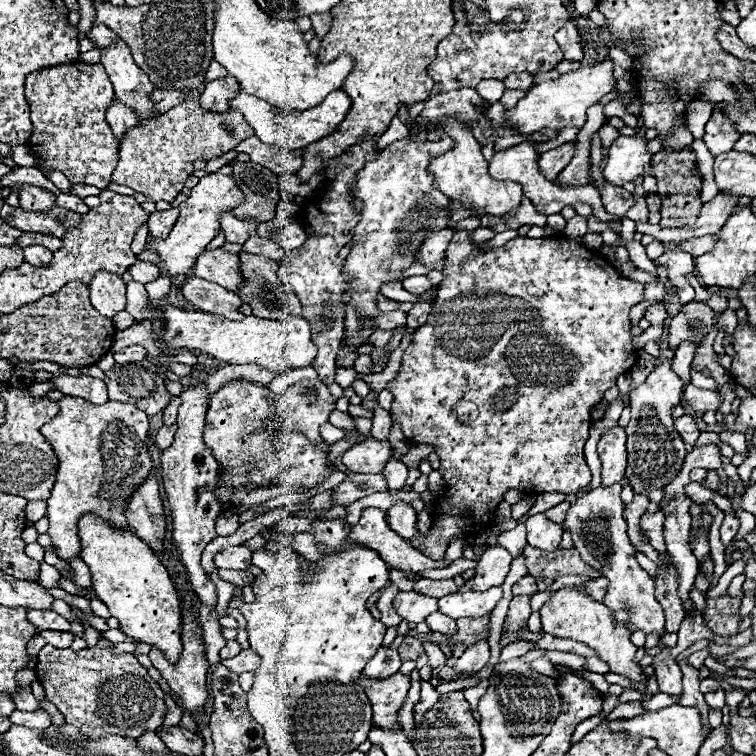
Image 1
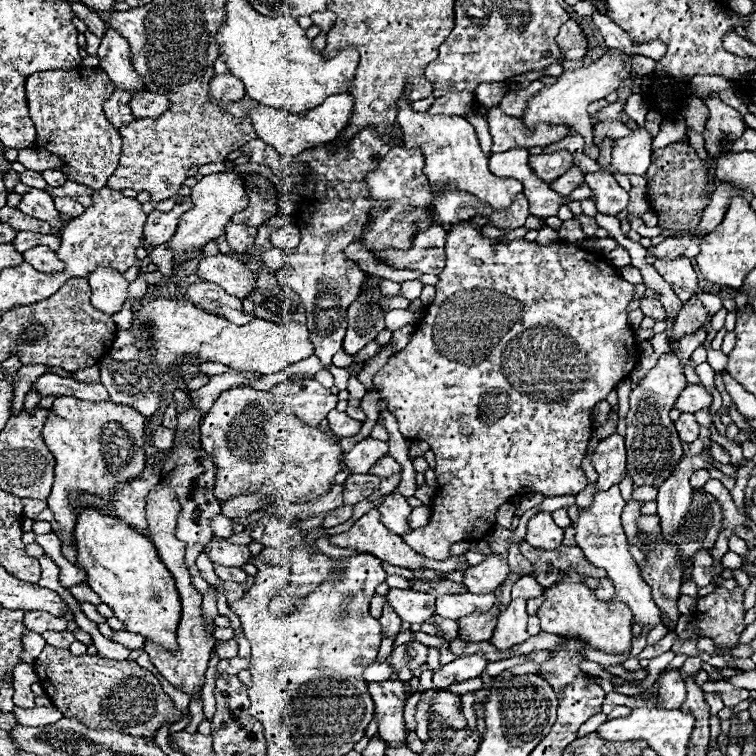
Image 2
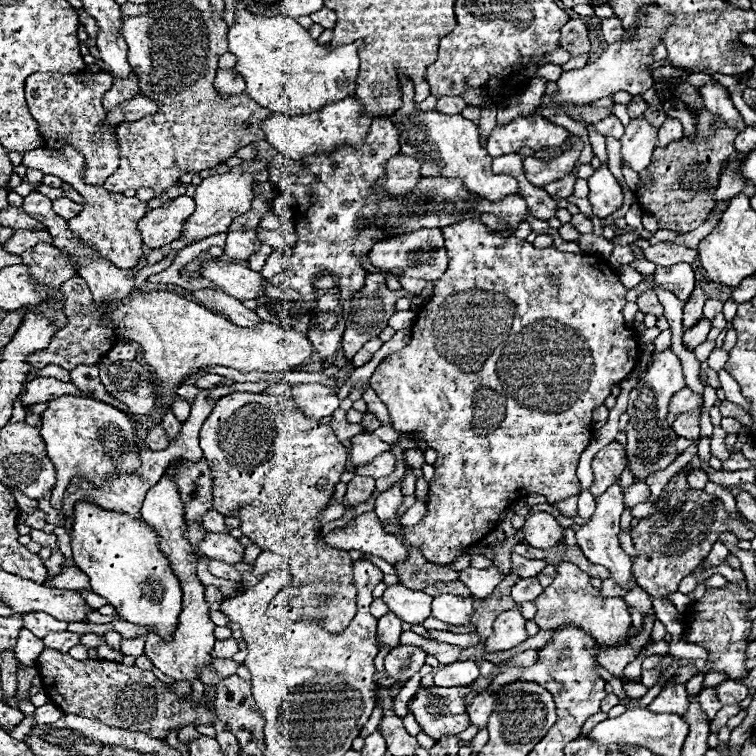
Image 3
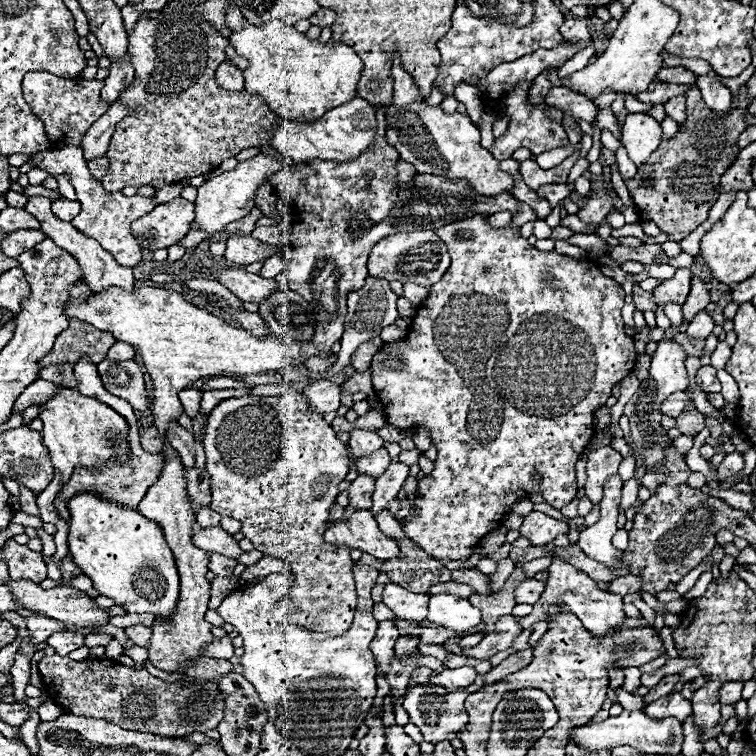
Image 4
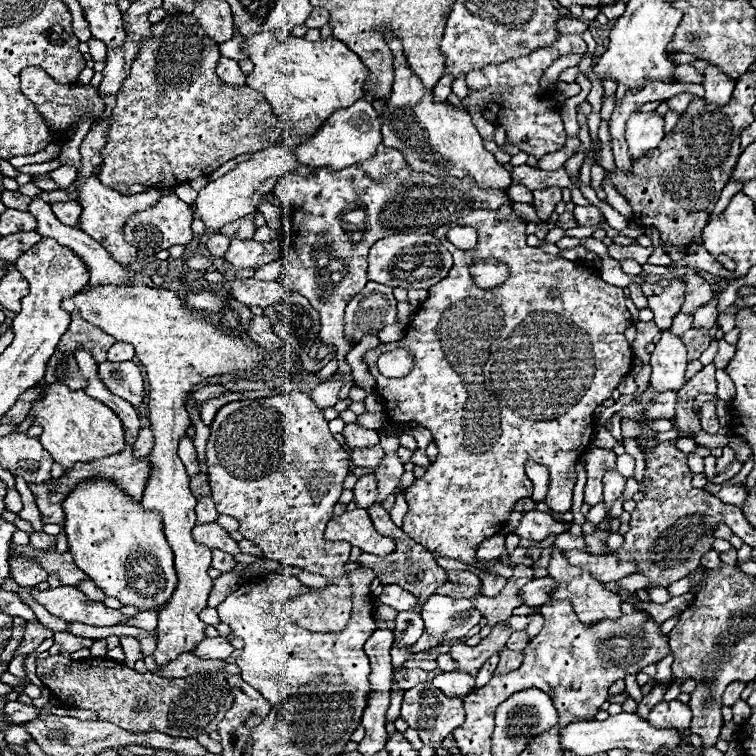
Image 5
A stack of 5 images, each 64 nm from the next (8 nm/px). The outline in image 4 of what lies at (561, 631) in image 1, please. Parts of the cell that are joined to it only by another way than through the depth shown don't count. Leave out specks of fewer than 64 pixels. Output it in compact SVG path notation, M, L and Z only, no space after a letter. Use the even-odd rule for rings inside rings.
M554 558L550 568L548 568L548 582L546 582L546 590L542 592L540 600L536 602L534 610L528 616L524 618L517 617L518 623L523 629L530 628L534 622L540 622L540 620L548 620L546 616L546 608L552 606L552 604L558 604L558 606L568 606L568 610L572 614L576 614L580 618L580 622L584 624L586 630L590 630L594 636L604 636L612 626L624 622L626 614L622 612L622 596L618 594L612 594L612 592L604 592L596 586L596 582L586 576L584 572L576 570L572 564L564 562L562 558Z

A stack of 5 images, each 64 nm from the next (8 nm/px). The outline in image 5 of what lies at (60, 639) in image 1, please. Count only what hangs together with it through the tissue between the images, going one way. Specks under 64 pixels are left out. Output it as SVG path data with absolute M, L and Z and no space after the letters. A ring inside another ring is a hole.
M56 632L54 642L62 646L60 652L78 652L82 648L92 646L90 638L80 638L80 636L74 636L74 634L68 634L68 632Z

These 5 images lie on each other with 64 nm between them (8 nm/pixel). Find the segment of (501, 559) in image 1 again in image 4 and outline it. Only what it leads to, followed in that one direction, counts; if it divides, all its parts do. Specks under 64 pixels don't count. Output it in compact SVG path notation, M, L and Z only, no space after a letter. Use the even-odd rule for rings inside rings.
M454 570L452 580L472 586L476 590L476 594L488 594L488 590L490 590L488 576L482 572L476 572L476 570Z

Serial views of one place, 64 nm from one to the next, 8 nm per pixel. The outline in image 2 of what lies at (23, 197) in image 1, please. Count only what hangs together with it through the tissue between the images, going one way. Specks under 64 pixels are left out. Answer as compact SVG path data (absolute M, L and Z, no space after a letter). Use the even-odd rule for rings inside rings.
M32 188L20 202L18 206L24 214L32 216L32 218L38 218L38 220L44 220L52 226L52 234L56 234L56 238L62 236L62 230L64 230L64 220L62 216L54 210L54 204L52 204L52 196L48 196L44 190L38 190L38 188Z

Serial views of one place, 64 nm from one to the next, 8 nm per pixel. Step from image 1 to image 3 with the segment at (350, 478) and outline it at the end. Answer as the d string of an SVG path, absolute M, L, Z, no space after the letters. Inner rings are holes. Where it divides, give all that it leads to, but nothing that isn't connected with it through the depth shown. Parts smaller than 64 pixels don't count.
M356 476L352 482L348 482L348 494L346 494L348 504L352 508L356 508L362 502L370 500L370 496L374 492L374 486L376 486L376 482L370 476Z

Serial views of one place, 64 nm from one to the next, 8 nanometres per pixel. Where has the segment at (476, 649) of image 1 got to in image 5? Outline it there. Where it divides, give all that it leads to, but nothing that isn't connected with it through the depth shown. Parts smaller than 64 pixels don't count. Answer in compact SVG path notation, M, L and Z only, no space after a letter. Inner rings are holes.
M442 672L432 680L432 684L450 698L464 698L472 692L474 678L464 672Z

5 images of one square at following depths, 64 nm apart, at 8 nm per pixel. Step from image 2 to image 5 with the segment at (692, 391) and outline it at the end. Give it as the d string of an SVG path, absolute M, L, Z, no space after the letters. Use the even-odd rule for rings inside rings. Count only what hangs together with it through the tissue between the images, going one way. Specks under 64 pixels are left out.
M662 392L644 408L646 420L662 420L662 418L674 418L676 408L676 392Z

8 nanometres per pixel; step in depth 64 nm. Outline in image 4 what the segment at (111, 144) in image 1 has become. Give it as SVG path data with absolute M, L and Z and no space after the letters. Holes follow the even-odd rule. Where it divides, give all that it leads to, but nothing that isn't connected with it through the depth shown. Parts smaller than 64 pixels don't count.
M26 72L22 80L24 100L30 104L34 114L44 122L48 140L52 148L62 148L68 144L82 144L82 136L106 110L108 104L102 102L100 90L104 82L98 80L64 80L50 72ZM102 156L102 158L94 158L92 162L88 162L88 168L90 168L90 174L96 178L96 180L102 180L102 176L106 174L108 170L108 160Z

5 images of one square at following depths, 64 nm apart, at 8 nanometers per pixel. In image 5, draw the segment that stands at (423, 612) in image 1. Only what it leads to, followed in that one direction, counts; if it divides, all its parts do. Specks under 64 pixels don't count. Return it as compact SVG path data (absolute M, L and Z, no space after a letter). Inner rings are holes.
M396 584L384 586L382 594L378 596L378 602L380 602L380 604L386 604L386 606L398 610L398 612L410 610L410 608L414 608L414 606L418 604L418 600L416 600L410 592L406 592L404 588L400 588L400 586L396 586Z

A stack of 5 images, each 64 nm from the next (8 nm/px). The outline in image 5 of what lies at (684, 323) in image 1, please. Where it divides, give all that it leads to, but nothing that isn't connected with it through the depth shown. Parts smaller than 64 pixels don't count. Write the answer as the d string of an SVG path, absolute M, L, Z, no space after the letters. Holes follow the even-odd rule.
M686 274L682 276L682 280L684 280L684 304L682 304L684 314L694 314L696 308L704 306L708 300L714 298L714 290L702 276Z

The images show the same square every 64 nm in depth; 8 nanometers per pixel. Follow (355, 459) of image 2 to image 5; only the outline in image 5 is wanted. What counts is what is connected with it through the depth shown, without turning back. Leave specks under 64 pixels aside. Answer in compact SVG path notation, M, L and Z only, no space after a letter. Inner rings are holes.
M356 422L346 424L344 430L342 430L342 434L344 434L346 444L348 444L350 448L366 448L366 446L378 444L378 432L366 430L366 428L358 426Z

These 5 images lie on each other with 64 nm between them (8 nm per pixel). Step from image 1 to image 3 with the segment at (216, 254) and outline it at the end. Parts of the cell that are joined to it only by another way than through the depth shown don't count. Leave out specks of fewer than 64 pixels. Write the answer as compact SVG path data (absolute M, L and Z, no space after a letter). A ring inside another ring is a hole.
M212 260L202 266L200 272L204 278L212 280L226 294L238 300L256 300L260 294L264 294L262 286L266 284L266 280L258 272L252 272L242 264L230 260Z

